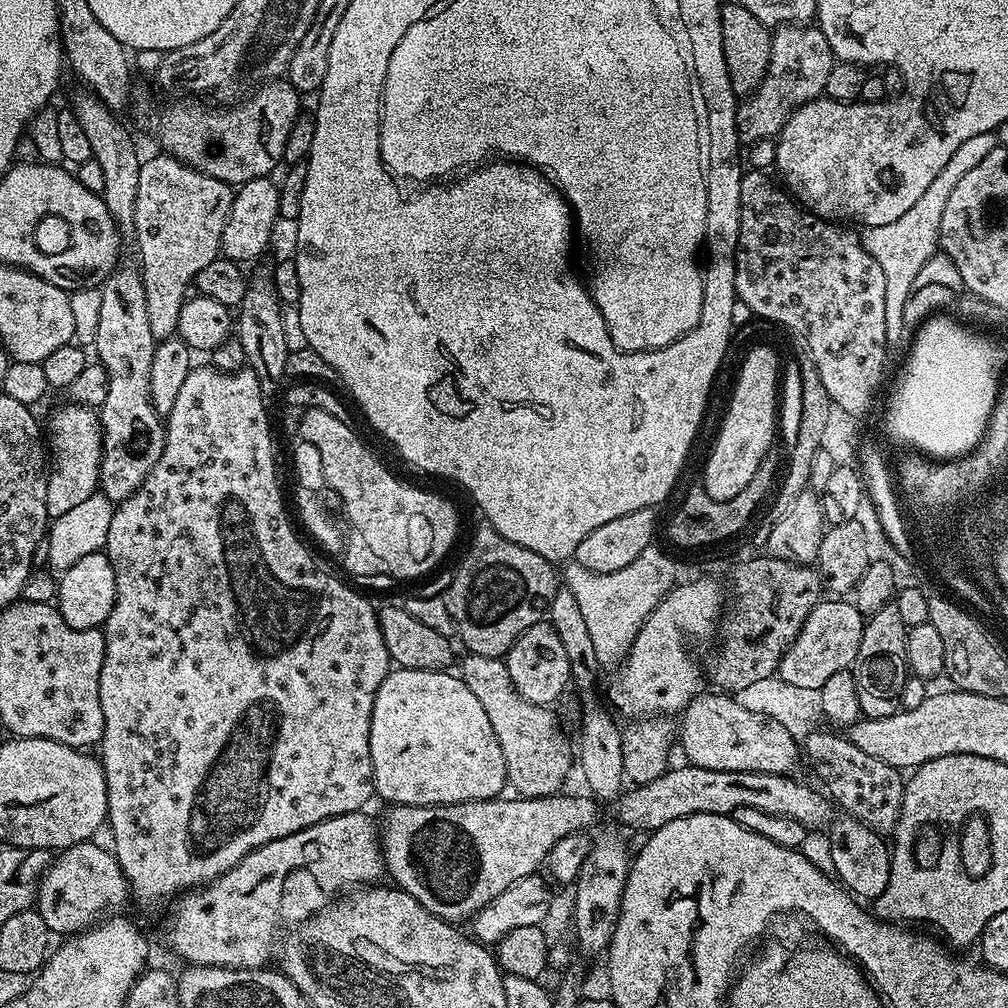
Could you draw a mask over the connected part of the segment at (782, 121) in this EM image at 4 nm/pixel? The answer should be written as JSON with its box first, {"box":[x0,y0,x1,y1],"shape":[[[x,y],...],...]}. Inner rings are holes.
{"box":[736,24,834,146],"shape":[[[785,24],[772,32],[770,66],[758,90],[736,109],[738,138],[741,145],[751,146],[763,140],[776,140],[792,113],[802,104],[825,95],[826,78],[834,63],[832,44],[819,27]]]}

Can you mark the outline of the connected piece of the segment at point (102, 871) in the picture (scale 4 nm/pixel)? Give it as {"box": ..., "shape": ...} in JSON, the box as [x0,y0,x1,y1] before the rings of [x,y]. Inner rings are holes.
{"box":[34,842,130,938],"shape":[[[85,842],[61,851],[49,864],[40,879],[40,889],[36,892],[34,908],[42,914],[42,922],[46,922],[49,933],[56,935],[57,932],[60,938],[67,938],[99,924],[113,910],[120,910],[127,900],[130,900],[128,880],[122,874],[115,855],[109,849],[107,852],[106,849],[99,848],[96,842]]]}

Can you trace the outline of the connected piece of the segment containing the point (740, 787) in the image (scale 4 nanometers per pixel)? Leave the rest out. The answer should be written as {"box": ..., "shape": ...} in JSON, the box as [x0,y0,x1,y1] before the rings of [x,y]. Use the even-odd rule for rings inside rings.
{"box":[614,763,833,830],"shape":[[[689,763],[682,769],[668,768],[652,782],[629,787],[615,801],[614,807],[620,815],[619,823],[629,824],[628,828],[632,830],[655,830],[666,826],[666,822],[674,822],[674,818],[686,818],[690,814],[731,816],[734,810],[742,810],[742,806],[789,816],[809,830],[823,829],[833,819],[833,801],[819,787],[811,788],[796,779],[795,775],[778,773],[702,769]]]}

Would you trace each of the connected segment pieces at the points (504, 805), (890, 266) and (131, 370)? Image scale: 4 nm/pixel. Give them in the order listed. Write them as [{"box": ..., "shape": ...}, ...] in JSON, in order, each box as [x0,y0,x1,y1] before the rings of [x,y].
[{"box":[382,795,598,922],"shape":[[[564,795],[389,807],[384,824],[382,820],[387,875],[430,914],[449,922],[471,921],[506,886],[539,873],[554,842],[588,830],[595,822],[598,804],[591,795]]]},{"box":[862,132,997,329],"shape":[[[995,132],[966,138],[966,142],[962,142],[958,150],[954,150],[954,156],[950,158],[950,162],[942,166],[938,178],[930,182],[926,194],[922,194],[922,198],[918,198],[918,202],[914,202],[914,206],[910,206],[910,210],[906,210],[906,214],[898,218],[898,222],[863,229],[862,239],[866,250],[874,254],[874,262],[878,262],[878,266],[882,266],[882,274],[886,274],[886,318],[889,329],[903,329],[903,306],[906,305],[914,280],[927,260],[938,252],[940,223],[942,210],[946,210],[946,198],[950,198],[954,186],[958,186],[958,182],[962,182],[962,178],[970,174],[970,170],[974,170],[974,166],[978,166],[982,158],[986,158],[986,154],[990,154],[997,147]]]},{"box":[94,267,166,502],"shape":[[[117,267],[115,272],[108,275],[99,291],[101,309],[94,356],[96,352],[95,359],[104,367],[108,375],[108,393],[106,402],[98,409],[102,430],[102,462],[98,488],[104,493],[106,499],[119,502],[130,498],[140,489],[142,482],[146,482],[150,470],[154,470],[158,458],[162,458],[166,424],[150,398],[150,362],[154,362],[154,350],[158,342],[150,334],[143,275],[137,269],[135,272],[132,268]]]}]

